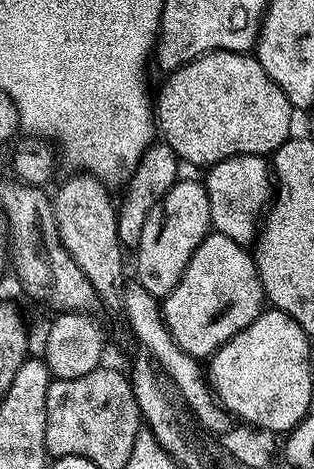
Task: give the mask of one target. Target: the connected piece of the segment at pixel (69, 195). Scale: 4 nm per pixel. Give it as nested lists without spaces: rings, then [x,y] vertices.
[[[70,174],[66,181],[58,188],[58,193],[53,193],[52,207],[54,210],[54,225],[58,231],[58,238],[62,243],[64,250],[68,252],[72,258],[72,262],[76,262],[76,266],[80,266],[80,270],[84,274],[84,278],[88,278],[88,282],[92,282],[94,292],[98,295],[99,301],[104,305],[117,305],[120,300],[120,289],[122,284],[122,255],[124,249],[118,243],[118,235],[116,234],[116,211],[115,203],[111,200],[108,193],[107,185],[103,184],[95,176],[89,174]]]

